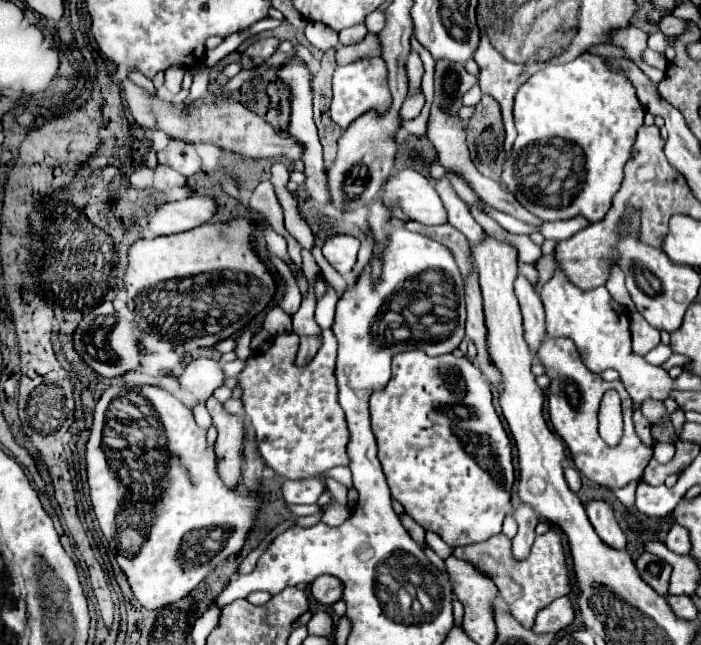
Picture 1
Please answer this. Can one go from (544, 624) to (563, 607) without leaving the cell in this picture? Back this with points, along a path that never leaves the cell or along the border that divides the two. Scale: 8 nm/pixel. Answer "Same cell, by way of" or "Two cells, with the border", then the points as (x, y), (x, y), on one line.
Same cell, by way of (550, 613)

